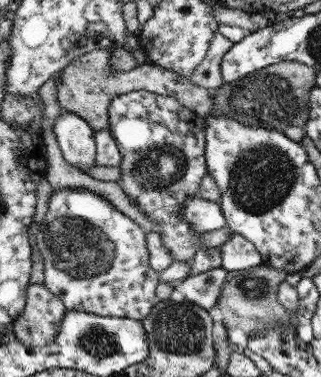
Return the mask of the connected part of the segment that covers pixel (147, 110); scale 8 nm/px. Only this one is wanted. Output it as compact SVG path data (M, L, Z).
M133 90L116 97L110 105L109 131L117 140L123 156L122 163L118 166L122 170L122 177L118 181L119 187L141 211L161 226L158 234L164 242L166 256L170 256L172 262L184 261L191 266L191 273L187 278L220 268L224 264L220 247L214 249L202 247L202 233L196 233L191 224L181 216L185 202L191 196L198 194L201 182L209 172L208 164L205 162L205 118L184 108L178 100L170 96L146 90Z

